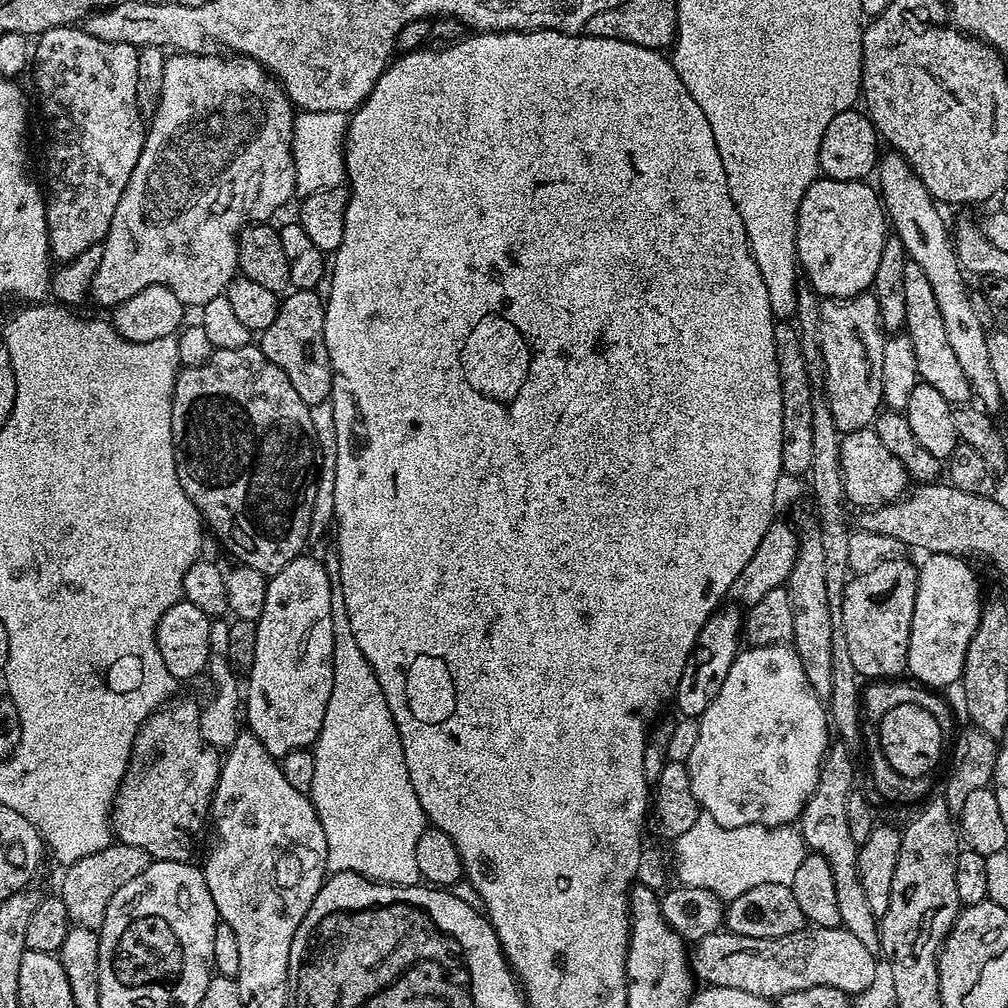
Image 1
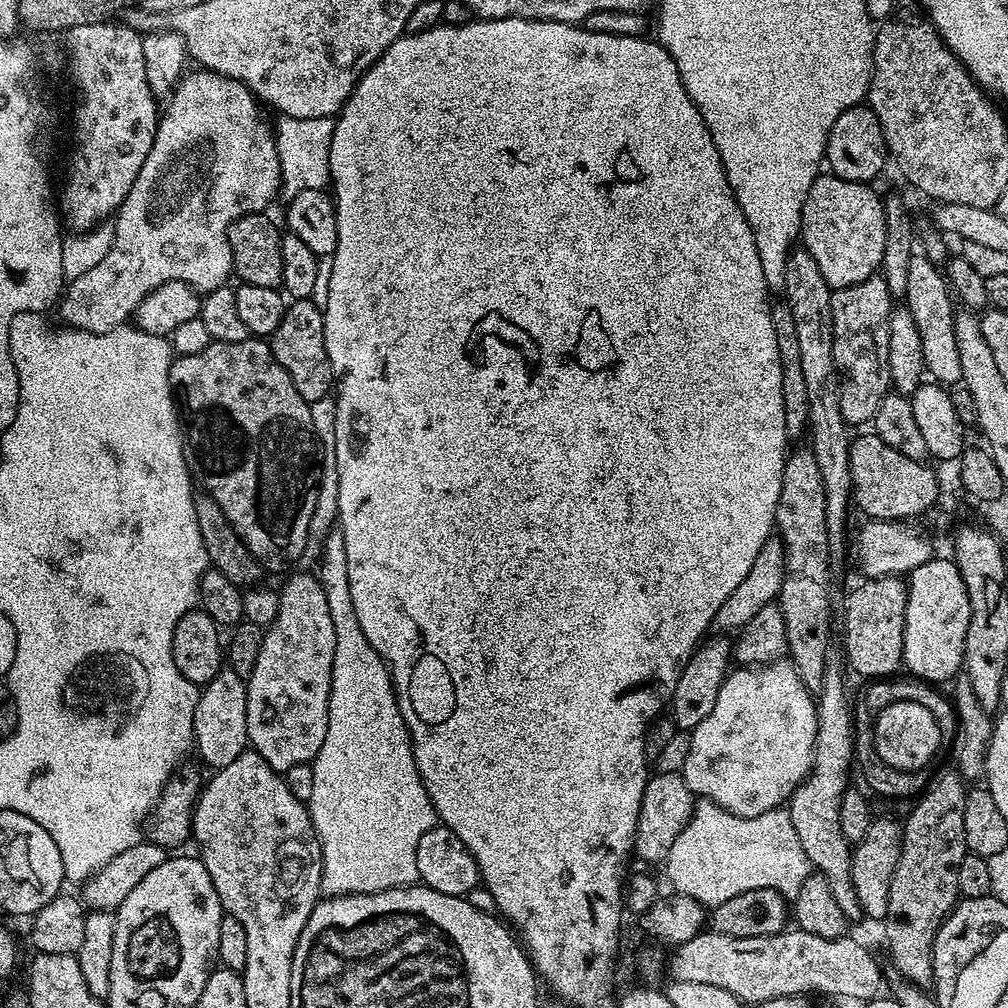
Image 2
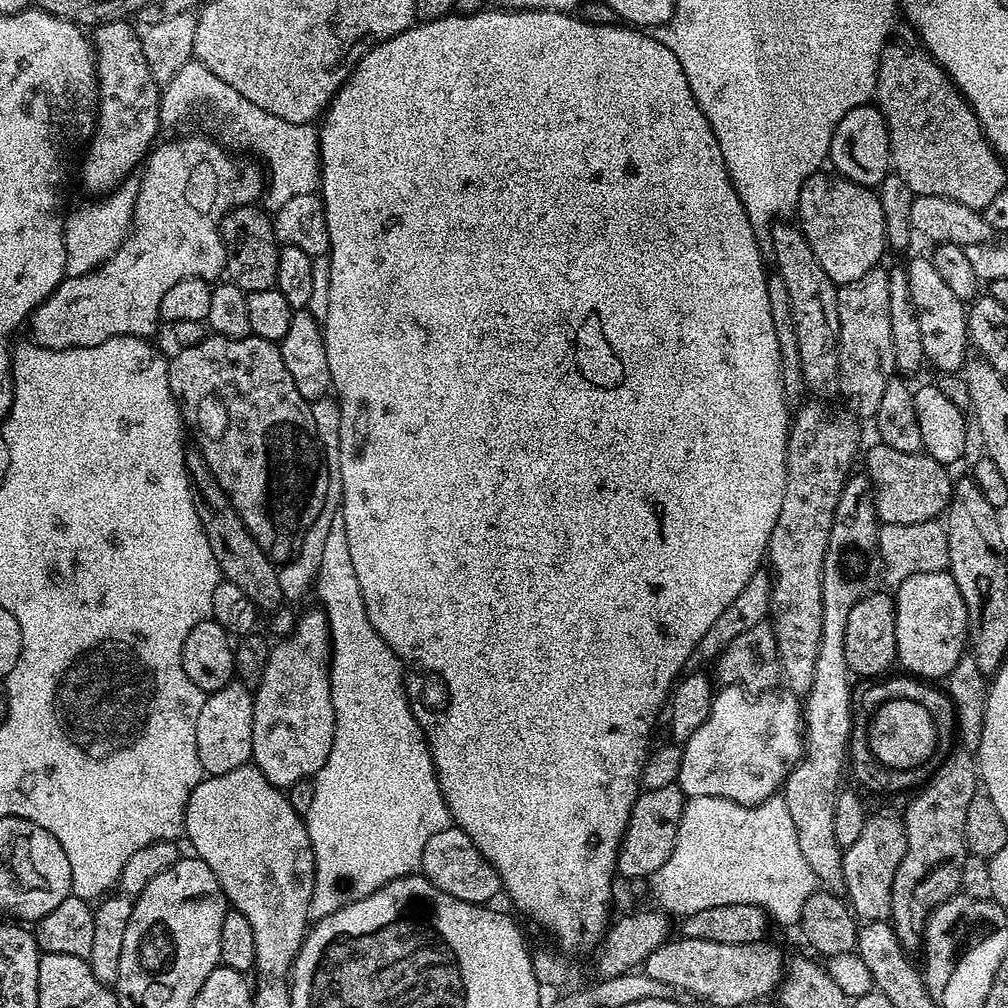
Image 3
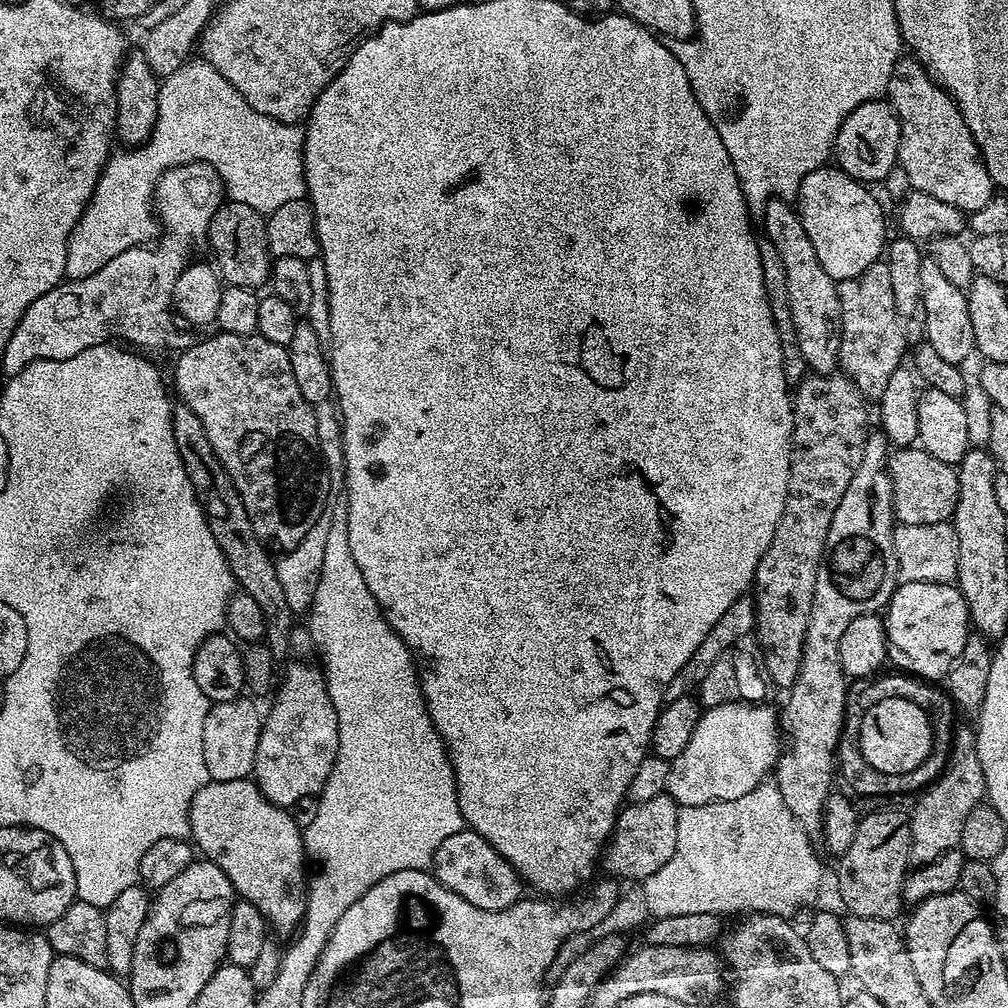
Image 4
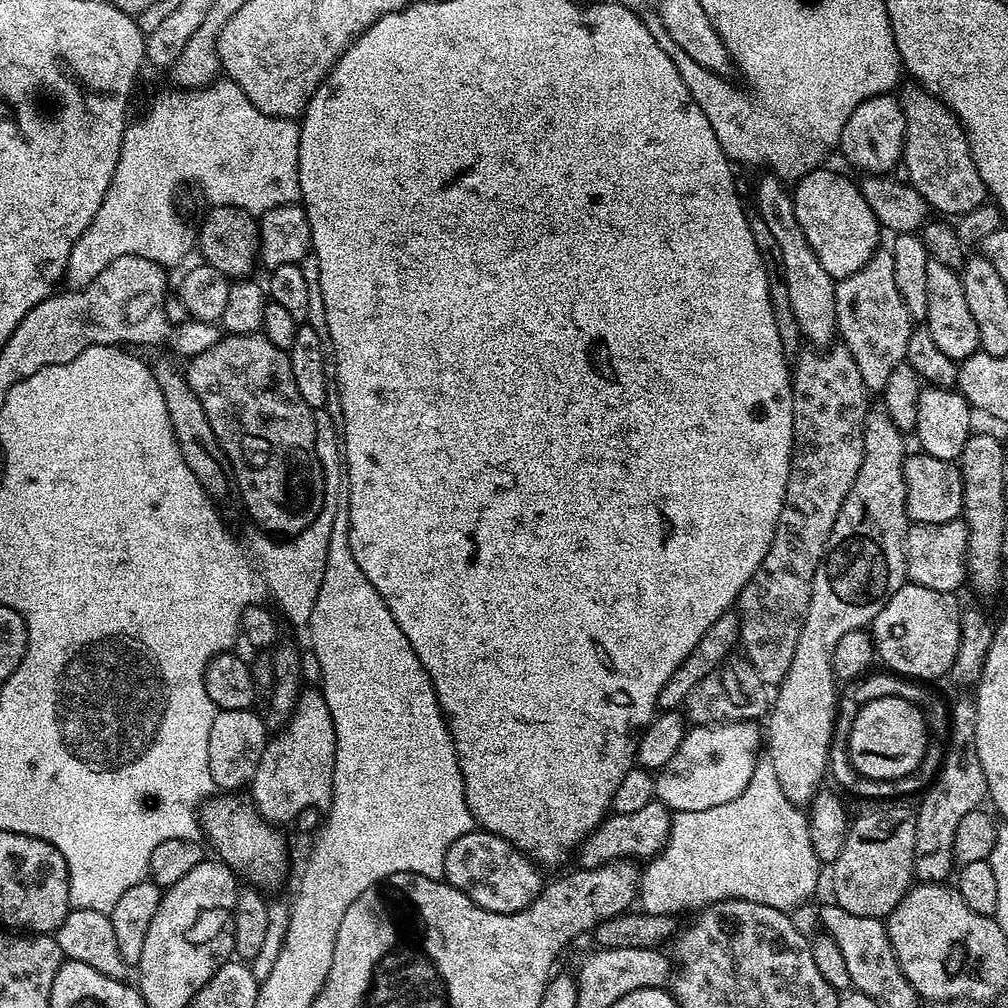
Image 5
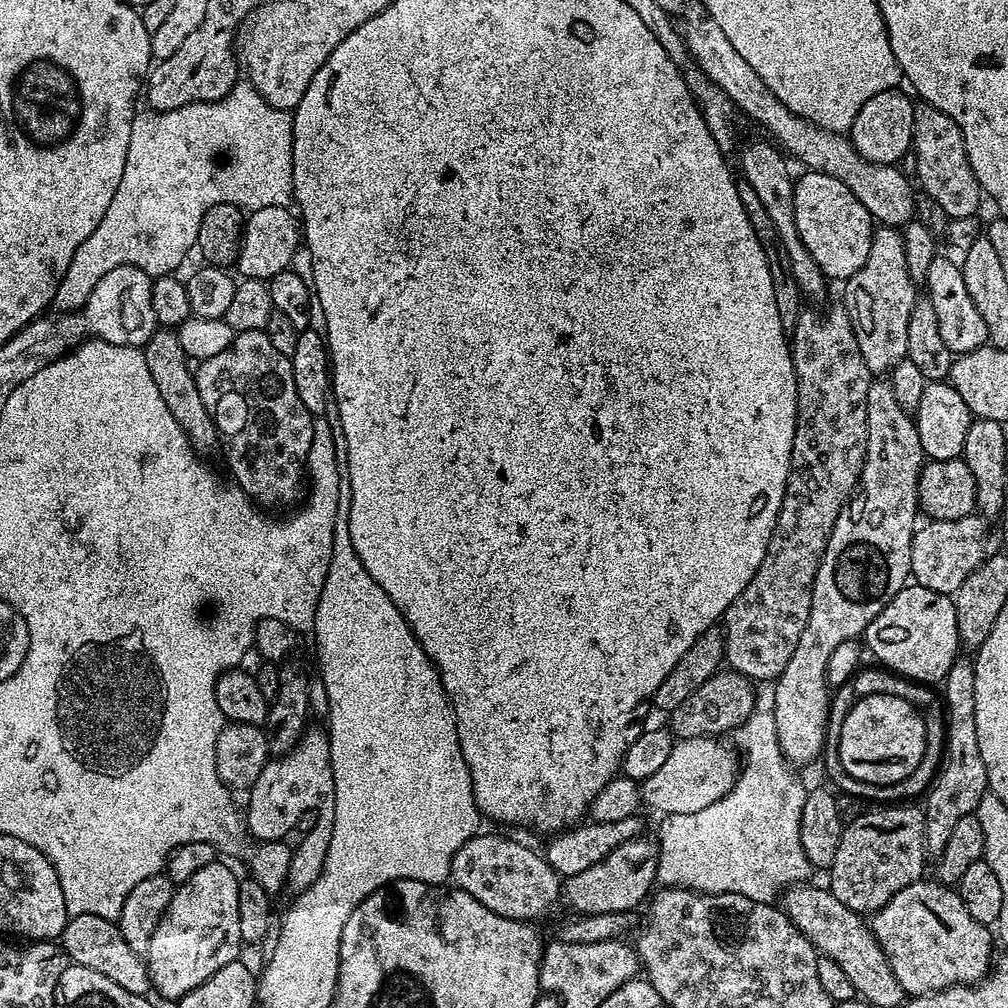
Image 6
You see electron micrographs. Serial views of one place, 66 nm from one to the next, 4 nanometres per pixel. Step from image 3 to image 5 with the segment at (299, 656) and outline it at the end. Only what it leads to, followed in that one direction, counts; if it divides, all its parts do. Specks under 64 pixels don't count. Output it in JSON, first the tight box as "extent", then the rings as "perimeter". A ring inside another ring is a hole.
{"extent":[250,690,335,826],"perimeter":[[[316,690],[301,691],[294,714],[262,750],[261,760],[250,783],[250,799],[261,818],[269,824],[285,826],[291,825],[302,810],[327,809],[332,803],[335,761],[334,718],[330,718],[323,695]]]}

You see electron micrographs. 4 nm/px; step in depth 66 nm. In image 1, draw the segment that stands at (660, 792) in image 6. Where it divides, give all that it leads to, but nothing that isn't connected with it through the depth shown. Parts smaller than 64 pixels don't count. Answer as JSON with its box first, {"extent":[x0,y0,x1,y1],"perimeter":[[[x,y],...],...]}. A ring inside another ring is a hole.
{"extent":[686,643,830,828],"perimeter":[[[779,643],[748,646],[737,652],[718,698],[698,719],[698,743],[686,763],[690,790],[701,809],[727,828],[747,824],[779,828],[799,821],[800,811],[818,786],[824,754],[830,747],[830,723],[825,701],[814,694],[795,647]]]}

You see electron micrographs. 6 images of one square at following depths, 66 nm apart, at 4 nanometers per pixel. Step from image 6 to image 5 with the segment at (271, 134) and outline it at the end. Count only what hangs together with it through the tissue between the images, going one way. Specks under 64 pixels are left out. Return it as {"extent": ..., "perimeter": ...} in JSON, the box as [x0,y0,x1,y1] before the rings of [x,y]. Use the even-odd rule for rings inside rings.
{"extent":[64,78,301,290],"perimeter":[[[217,78],[208,85],[207,88],[194,88],[191,90],[171,90],[172,92],[164,92],[152,105],[148,108],[148,113],[141,120],[133,119],[128,127],[124,129],[124,141],[122,142],[122,150],[118,158],[118,166],[114,170],[114,178],[110,182],[110,190],[106,190],[102,206],[98,206],[98,214],[94,214],[94,218],[90,222],[88,229],[82,234],[82,238],[78,238],[74,242],[74,246],[70,250],[70,258],[68,259],[68,268],[64,272],[64,280],[69,289],[75,290],[90,286],[90,282],[94,282],[94,278],[98,278],[98,274],[102,274],[102,270],[106,270],[106,266],[110,266],[110,262],[114,262],[114,258],[122,258],[123,256],[137,256],[138,258],[146,258],[150,262],[161,266],[169,266],[168,264],[176,264],[188,251],[194,248],[194,228],[188,224],[184,224],[184,220],[180,217],[180,212],[176,209],[176,191],[179,190],[180,184],[197,184],[200,192],[209,201],[209,205],[215,206],[238,206],[242,210],[253,214],[263,214],[266,210],[274,210],[278,206],[286,206],[287,204],[297,203],[301,199],[300,183],[298,182],[298,142],[300,141],[300,125],[295,119],[285,118],[282,116],[271,116],[262,110],[258,110],[258,106],[254,106],[254,102],[250,102],[250,98],[246,98],[246,94],[241,88],[227,78]]]}

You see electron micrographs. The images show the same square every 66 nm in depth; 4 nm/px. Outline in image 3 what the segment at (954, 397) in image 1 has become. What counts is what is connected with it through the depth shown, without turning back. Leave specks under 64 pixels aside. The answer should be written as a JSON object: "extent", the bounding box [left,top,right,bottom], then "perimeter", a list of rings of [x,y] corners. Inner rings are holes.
{"extent":[906,255,970,373],"perimeter":[[[927,255],[914,257],[906,264],[906,271],[910,282],[910,298],[918,310],[925,361],[929,365],[933,364],[937,373],[959,373],[970,356],[966,304],[946,286],[945,279],[935,270]]]}

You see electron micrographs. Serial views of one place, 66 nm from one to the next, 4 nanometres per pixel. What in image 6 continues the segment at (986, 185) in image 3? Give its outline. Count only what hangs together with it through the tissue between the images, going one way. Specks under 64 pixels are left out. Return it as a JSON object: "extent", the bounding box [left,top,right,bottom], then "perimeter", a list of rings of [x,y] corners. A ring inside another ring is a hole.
{"extent":[911,102,982,219],"perimeter":[[[923,102],[916,104],[914,130],[912,131],[911,155],[916,155],[916,176],[919,187],[926,195],[934,198],[951,219],[976,216],[979,213],[982,189],[970,162],[964,145],[962,130],[942,110]]]}

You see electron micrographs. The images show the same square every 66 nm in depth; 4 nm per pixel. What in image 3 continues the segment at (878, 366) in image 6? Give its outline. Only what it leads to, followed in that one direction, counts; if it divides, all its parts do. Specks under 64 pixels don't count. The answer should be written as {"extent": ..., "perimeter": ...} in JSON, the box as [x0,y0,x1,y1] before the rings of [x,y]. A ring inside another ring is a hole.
{"extent":[837,268,896,417],"perimeter":[[[872,268],[861,280],[837,287],[838,322],[840,323],[839,391],[857,413],[875,417],[886,382],[896,372],[894,342],[890,330],[890,290],[888,268]]]}

